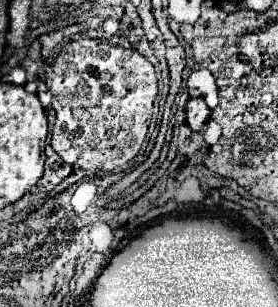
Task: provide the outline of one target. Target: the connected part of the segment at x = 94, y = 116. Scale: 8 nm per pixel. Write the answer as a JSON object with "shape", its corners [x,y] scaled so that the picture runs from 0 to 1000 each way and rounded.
{"shape":[[[277,124],[234,143],[205,176],[198,202],[183,208],[183,228],[169,235],[169,287],[191,306],[183,345],[205,371],[183,476],[227,528],[327,560],[399,560],[450,541],[507,489],[543,397],[550,326],[565,313],[565,248],[550,208],[486,156],[450,163],[392,137]]]}

